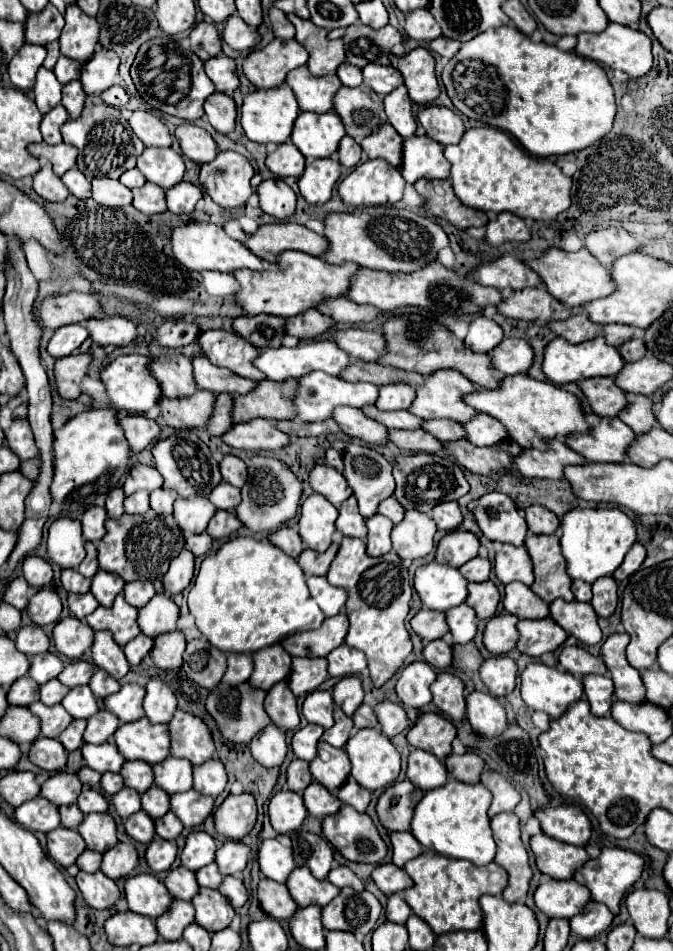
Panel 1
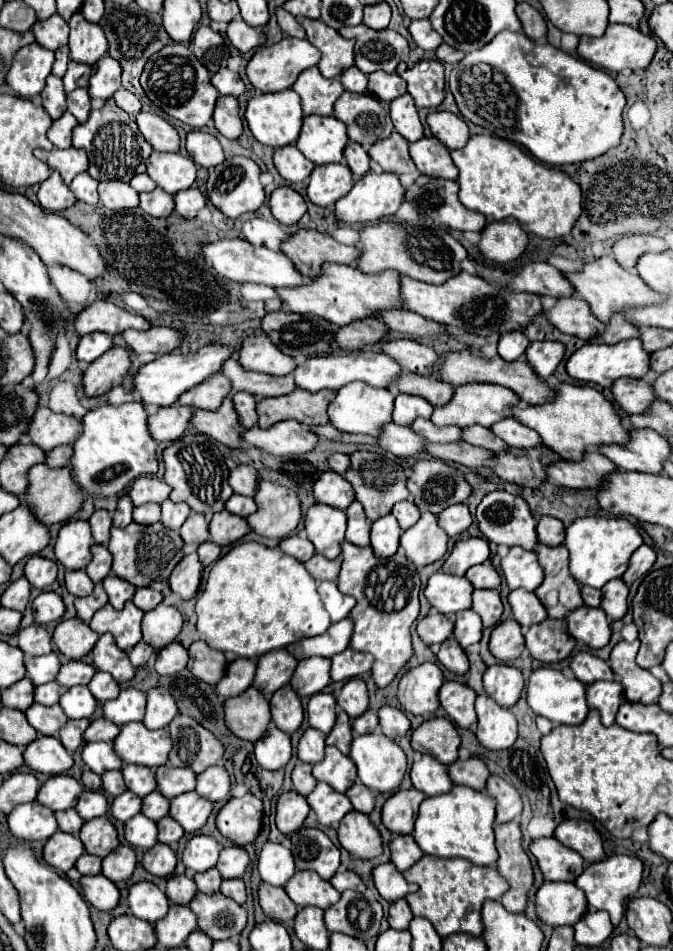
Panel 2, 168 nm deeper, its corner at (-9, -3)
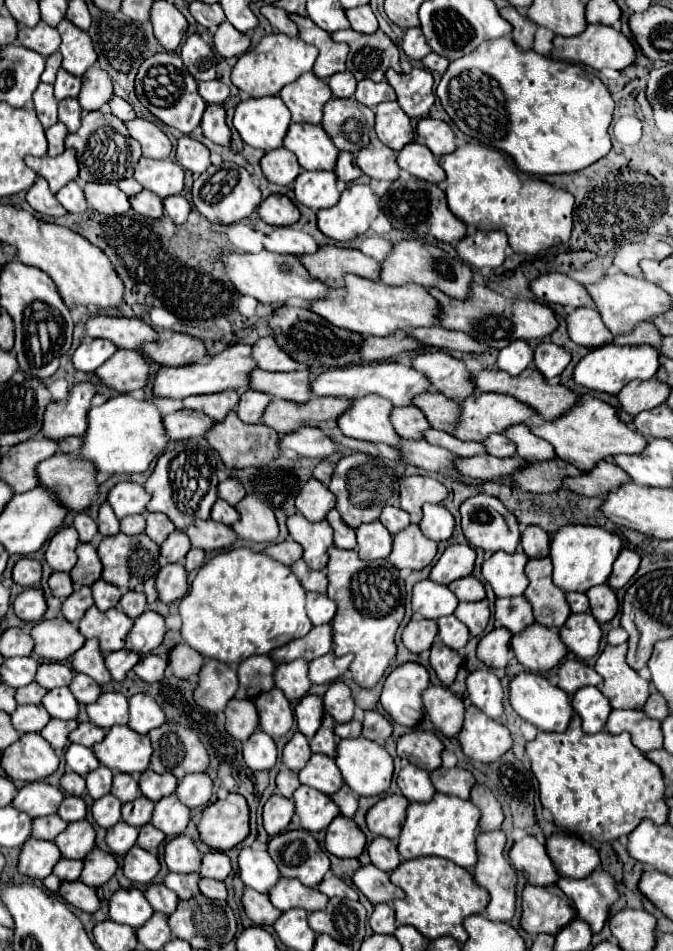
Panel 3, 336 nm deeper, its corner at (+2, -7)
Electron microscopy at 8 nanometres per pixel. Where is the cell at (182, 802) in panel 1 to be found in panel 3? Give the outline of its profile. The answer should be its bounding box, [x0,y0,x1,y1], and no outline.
[150,795,190,837]

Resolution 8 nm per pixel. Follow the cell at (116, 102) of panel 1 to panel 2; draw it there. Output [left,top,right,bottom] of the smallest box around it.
[113,87,141,115]

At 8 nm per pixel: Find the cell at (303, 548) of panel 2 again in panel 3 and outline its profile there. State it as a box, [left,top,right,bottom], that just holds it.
[264,539,302,567]

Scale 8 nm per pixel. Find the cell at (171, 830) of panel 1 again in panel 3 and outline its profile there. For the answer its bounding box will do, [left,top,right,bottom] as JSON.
[138,825,164,853]

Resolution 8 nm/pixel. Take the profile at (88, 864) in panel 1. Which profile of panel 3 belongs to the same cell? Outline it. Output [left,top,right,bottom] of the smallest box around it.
[54,859,84,881]

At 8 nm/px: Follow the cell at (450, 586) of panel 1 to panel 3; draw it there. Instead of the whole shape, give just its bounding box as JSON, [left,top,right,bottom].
[412,579,458,619]

